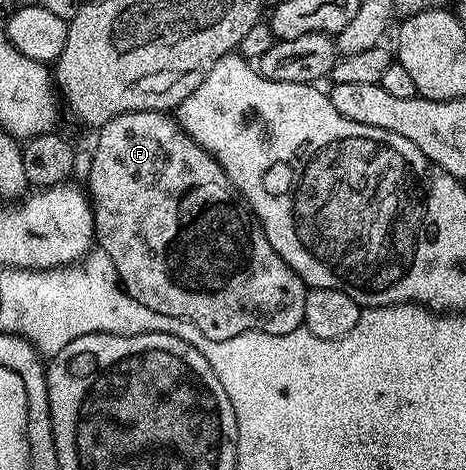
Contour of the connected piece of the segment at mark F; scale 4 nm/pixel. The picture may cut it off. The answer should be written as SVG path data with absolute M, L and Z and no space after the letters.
M138 110L113 116L104 126L98 127L95 138L95 151L91 154L91 167L87 170L87 186L85 190L93 199L95 212L95 242L98 249L103 250L109 260L113 260L113 268L117 268L119 284L124 292L133 296L137 304L145 304L145 308L153 308L153 312L161 312L161 316L177 316L181 320L189 320L189 324L197 324L201 332L209 340L229 340L233 336L241 336L241 332L256 330L270 334L288 334L303 326L305 316L305 298L308 287L303 281L277 256L273 244L265 236L250 210L237 197L231 181L219 167L219 162L209 151L201 148L179 127L174 117L161 110Z

